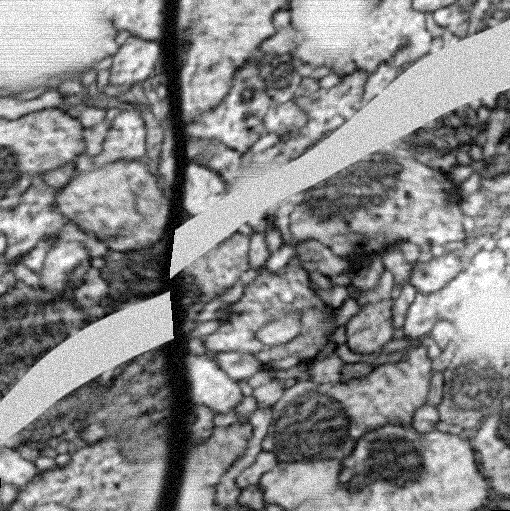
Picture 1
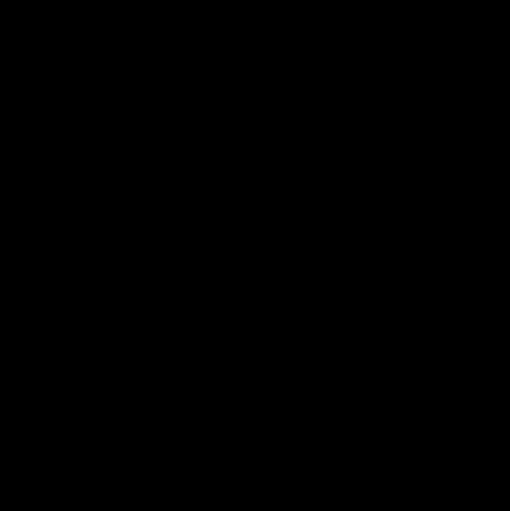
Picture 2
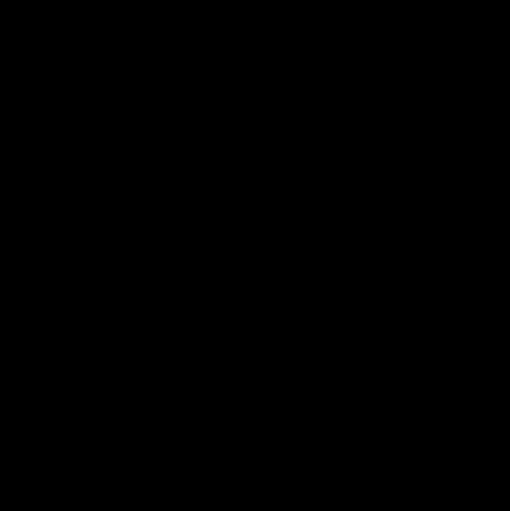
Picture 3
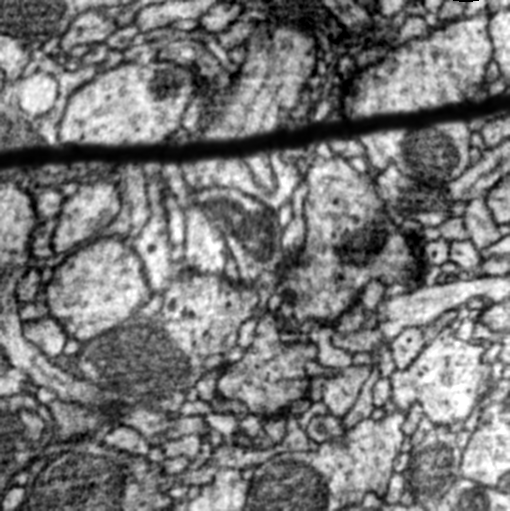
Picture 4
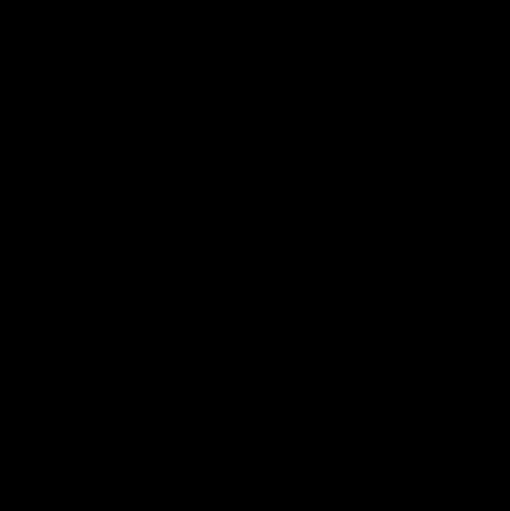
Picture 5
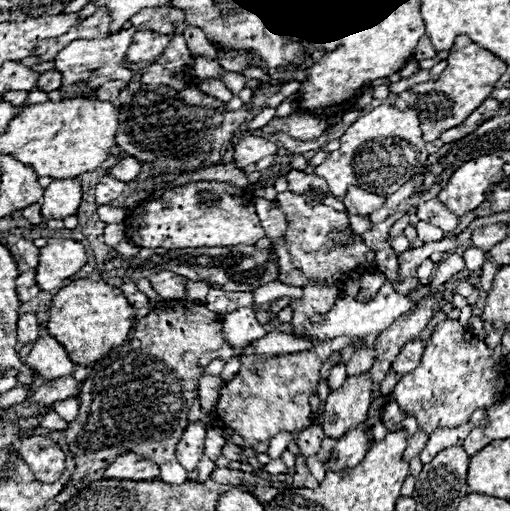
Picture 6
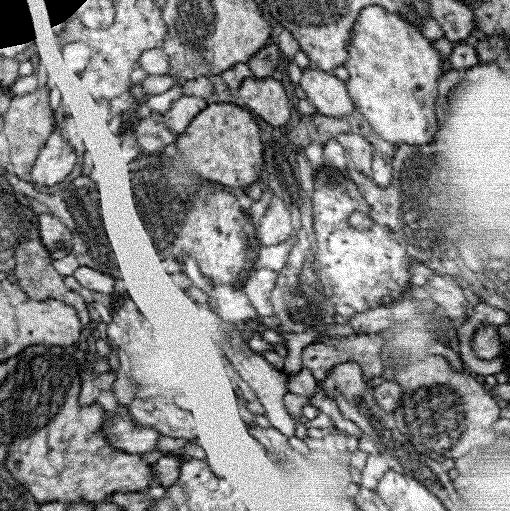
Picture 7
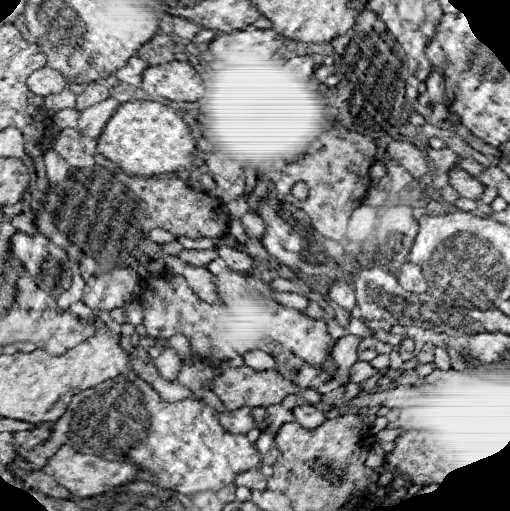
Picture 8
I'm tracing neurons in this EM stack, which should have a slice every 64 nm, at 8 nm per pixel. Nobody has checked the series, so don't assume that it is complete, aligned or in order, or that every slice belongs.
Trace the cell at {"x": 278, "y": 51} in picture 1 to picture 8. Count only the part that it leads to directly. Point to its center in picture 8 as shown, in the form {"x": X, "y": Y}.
{"x": 403, "y": 154}

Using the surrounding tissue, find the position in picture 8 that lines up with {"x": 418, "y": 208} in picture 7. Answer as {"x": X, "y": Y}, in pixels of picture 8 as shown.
{"x": 366, "y": 84}

